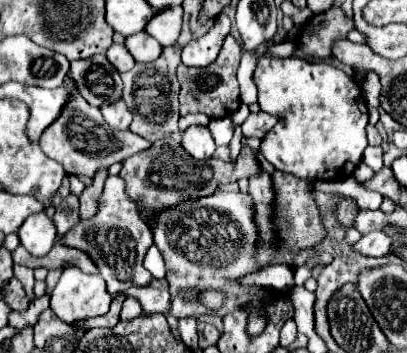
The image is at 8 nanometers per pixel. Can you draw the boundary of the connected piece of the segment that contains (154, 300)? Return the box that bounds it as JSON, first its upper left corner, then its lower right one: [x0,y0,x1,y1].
[123,288,169,314]

